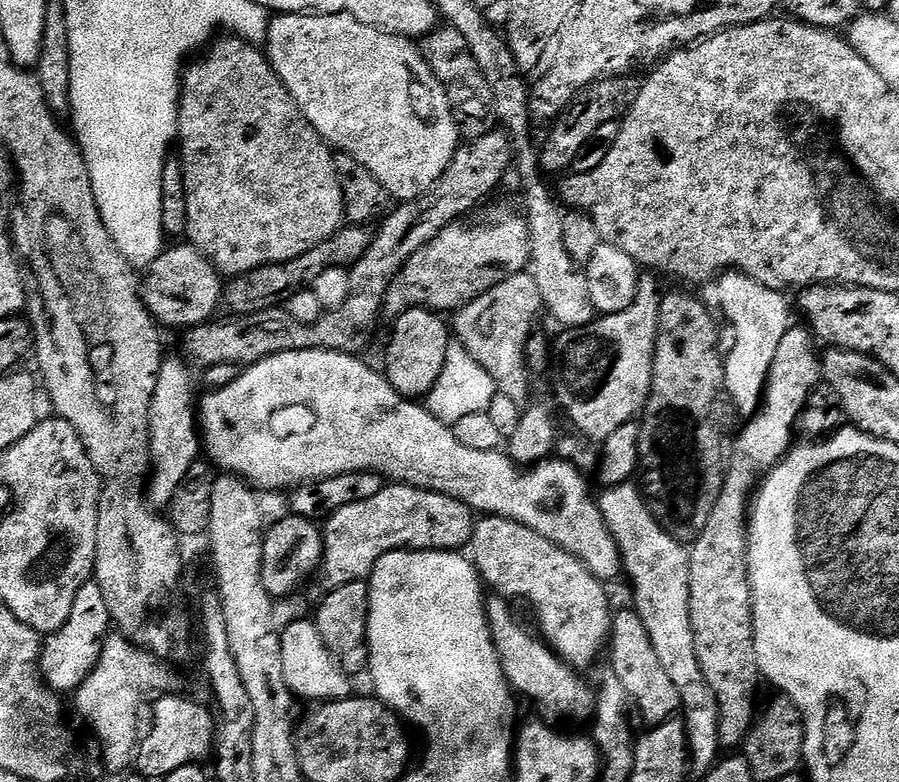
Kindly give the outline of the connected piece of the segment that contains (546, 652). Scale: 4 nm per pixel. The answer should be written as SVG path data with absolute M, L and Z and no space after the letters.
M492 598L487 601L486 611L489 628L496 630L499 629L499 624L509 623L508 628L512 631L512 637L499 649L500 665L509 684L521 697L533 695L534 703L541 704L544 708L560 708L561 714L569 716L572 720L582 719L587 712L589 715L594 708L593 689L588 689L587 682L572 669L575 667L561 660L539 635L531 636L518 621L512 620L512 612L508 609L508 604L507 599Z

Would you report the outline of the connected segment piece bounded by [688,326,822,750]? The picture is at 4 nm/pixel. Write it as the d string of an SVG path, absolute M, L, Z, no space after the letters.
M790 326L778 342L778 354L770 362L768 382L764 386L762 403L754 415L747 421L744 429L739 429L730 448L730 459L726 464L722 494L710 510L710 522L702 530L698 539L693 540L688 554L690 566L690 622L694 634L694 646L701 674L716 695L720 706L720 745L721 749L736 750L747 740L754 727L757 715L756 687L762 684L760 666L754 648L754 630L752 629L752 588L748 584L748 521L750 519L750 497L757 491L758 481L772 471L793 447L792 431L796 428L796 419L805 415L808 395L822 380L822 360L816 356L816 344L813 333L807 327Z

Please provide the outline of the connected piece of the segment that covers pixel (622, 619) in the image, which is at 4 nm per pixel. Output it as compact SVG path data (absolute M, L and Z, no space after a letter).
M635 610L628 612L617 611L612 617L610 633L610 648L612 644L612 660L614 671L619 676L622 686L628 691L629 697L634 698L634 708L640 711L645 725L655 726L667 724L669 720L681 711L682 703L677 686L666 672L666 666L658 658L657 651L648 637L648 627Z

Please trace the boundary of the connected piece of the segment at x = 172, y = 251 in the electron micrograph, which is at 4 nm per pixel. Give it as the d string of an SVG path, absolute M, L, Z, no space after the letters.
M180 242L177 248L165 247L152 265L146 269L142 280L144 305L157 325L187 330L197 324L207 324L217 315L216 307L222 304L225 281L221 273L191 243Z

